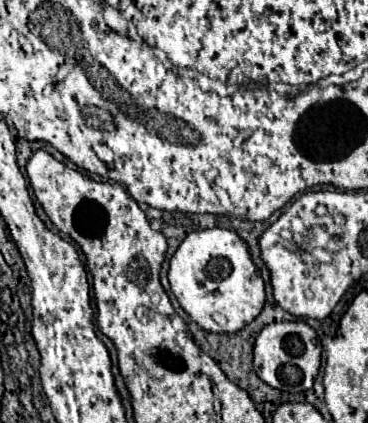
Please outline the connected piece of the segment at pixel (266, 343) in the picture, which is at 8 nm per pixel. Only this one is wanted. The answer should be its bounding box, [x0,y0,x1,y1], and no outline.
[253,320,321,394]

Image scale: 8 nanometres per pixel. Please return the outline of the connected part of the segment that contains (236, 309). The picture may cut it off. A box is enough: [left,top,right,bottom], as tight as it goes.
[169,228,265,334]

